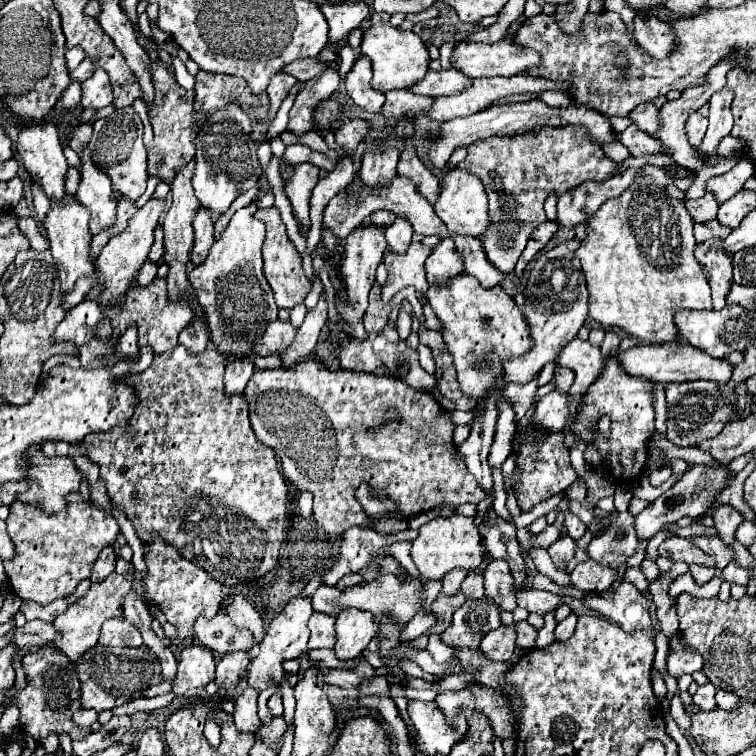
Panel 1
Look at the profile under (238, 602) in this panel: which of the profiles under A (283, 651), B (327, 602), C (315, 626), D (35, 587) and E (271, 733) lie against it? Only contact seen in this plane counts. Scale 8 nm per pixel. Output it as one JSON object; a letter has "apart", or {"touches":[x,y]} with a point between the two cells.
{"A":{"touches":[263,636]},"B":"apart","C":"apart","D":"apart","E":"apart"}

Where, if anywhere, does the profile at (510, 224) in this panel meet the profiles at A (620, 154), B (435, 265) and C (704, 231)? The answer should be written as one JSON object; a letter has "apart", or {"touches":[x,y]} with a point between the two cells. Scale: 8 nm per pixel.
{"A":{"touches":[608,156]},"B":"apart","C":"apart"}

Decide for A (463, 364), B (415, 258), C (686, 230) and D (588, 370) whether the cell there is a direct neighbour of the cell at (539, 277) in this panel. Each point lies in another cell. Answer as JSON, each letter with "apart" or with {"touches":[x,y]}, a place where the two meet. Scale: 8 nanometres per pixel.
{"A":{"touches":[528,350]},"B":"apart","C":{"touches":[578,260]},"D":{"touches":[563,345]}}

